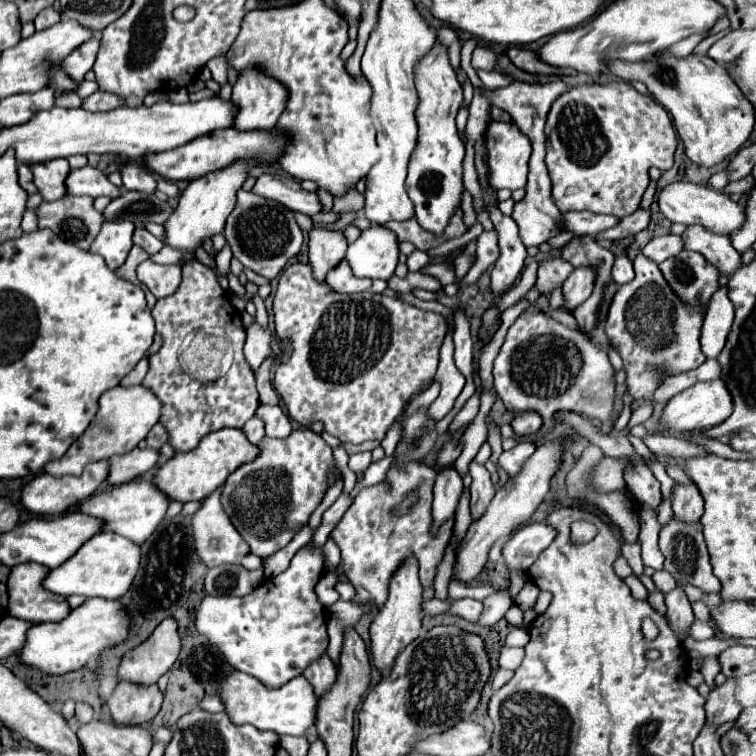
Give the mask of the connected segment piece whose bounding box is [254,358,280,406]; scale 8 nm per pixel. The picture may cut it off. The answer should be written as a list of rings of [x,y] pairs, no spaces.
[[[268,358],[254,374],[256,374],[256,388],[260,394],[260,402],[274,406],[274,404],[280,404],[280,398],[278,398],[272,382],[270,382],[270,366],[272,366],[272,360]]]

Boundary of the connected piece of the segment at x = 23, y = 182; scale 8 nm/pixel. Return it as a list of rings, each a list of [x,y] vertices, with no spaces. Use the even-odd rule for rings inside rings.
[[[20,164],[18,166],[18,176],[20,176],[20,186],[28,192],[28,194],[34,194],[36,192],[36,186],[32,182],[32,172],[26,164]]]

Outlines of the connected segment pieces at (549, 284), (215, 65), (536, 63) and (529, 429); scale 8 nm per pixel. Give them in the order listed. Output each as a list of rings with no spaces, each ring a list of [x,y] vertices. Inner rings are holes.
[[[562,258],[542,260],[540,268],[538,268],[538,280],[536,280],[538,290],[546,294],[546,292],[550,292],[554,288],[560,288],[564,284],[564,280],[570,276],[572,270],[574,270],[574,266],[570,266]]]
[[[226,54],[212,58],[206,66],[210,68],[210,72],[212,72],[212,76],[214,76],[216,82],[220,82],[220,84],[226,82]]]
[[[510,48],[508,50],[508,56],[512,60],[514,66],[518,66],[520,70],[524,72],[530,72],[530,74],[558,74],[558,76],[572,76],[574,70],[570,68],[556,68],[556,66],[550,66],[550,64],[544,64],[542,60],[538,60],[538,56],[530,50],[524,50],[524,48]]]
[[[522,412],[522,414],[516,414],[512,420],[512,428],[518,436],[534,434],[540,430],[540,426],[542,426],[542,418],[536,412]]]

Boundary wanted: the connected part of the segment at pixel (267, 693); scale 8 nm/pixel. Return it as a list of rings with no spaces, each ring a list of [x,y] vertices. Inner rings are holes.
[[[232,672],[216,688],[216,694],[224,702],[224,710],[234,724],[252,724],[258,730],[270,730],[276,734],[302,736],[316,722],[316,700],[310,682],[304,676],[296,676],[288,684],[276,690],[268,690],[264,684],[242,672]]]

